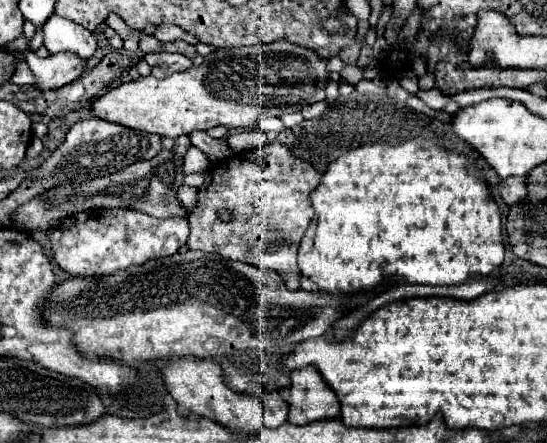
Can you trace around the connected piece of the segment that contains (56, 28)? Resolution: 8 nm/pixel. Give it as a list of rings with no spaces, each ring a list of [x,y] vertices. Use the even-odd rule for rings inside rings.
[[[50,16],[44,24],[44,46],[50,54],[72,52],[82,60],[88,60],[96,50],[94,34],[80,24],[62,16]]]

